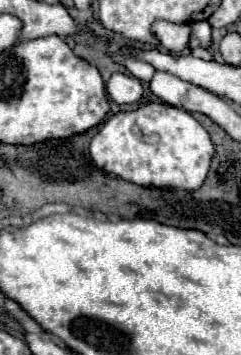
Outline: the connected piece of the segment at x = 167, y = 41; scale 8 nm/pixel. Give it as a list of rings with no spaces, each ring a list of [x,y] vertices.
[[[164,20],[153,23],[151,30],[163,46],[170,53],[183,53],[187,47],[192,24],[174,24]]]

